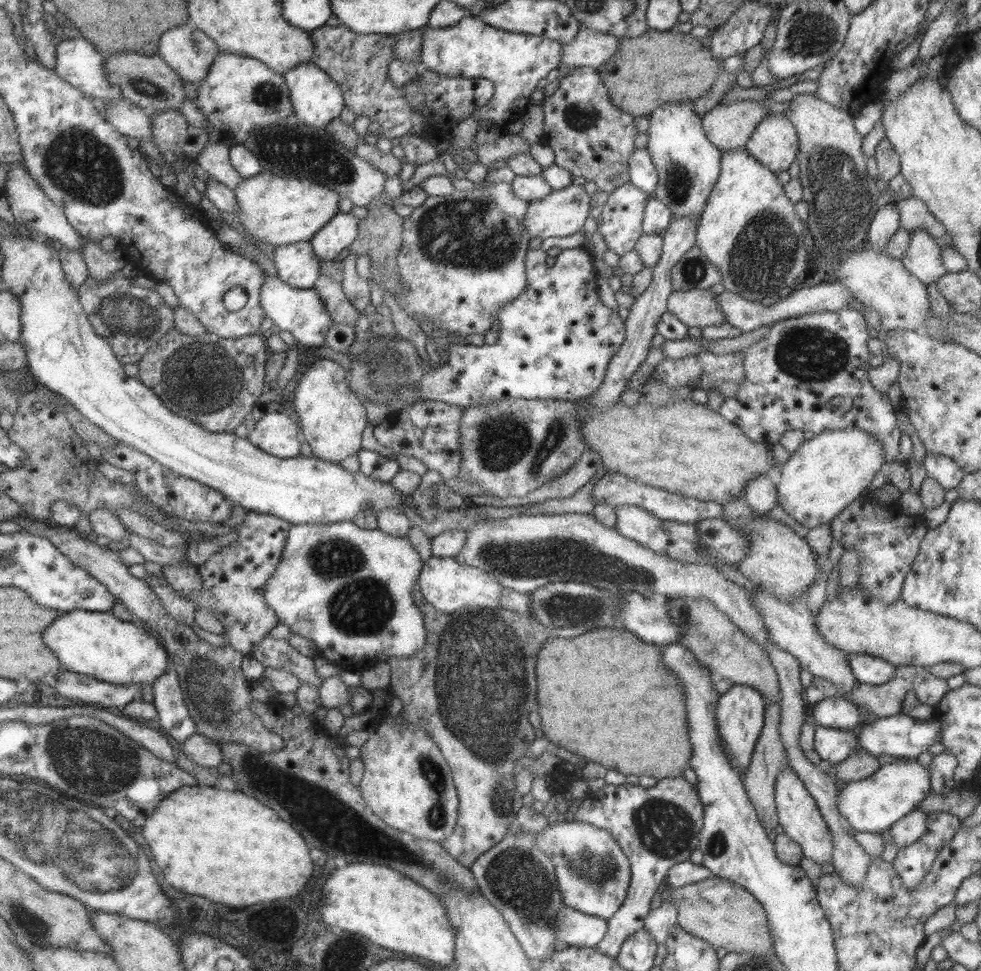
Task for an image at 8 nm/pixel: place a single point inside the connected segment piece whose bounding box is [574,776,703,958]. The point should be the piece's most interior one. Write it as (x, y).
(657, 827)

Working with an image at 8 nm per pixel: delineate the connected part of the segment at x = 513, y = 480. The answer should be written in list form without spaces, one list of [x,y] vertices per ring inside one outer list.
[[[501,398],[480,402],[462,408],[460,418],[460,453],[462,454],[461,480],[477,483],[485,494],[497,499],[520,501],[531,490],[553,482],[562,475],[576,458],[579,458],[586,444],[578,428],[582,425],[580,408],[575,401],[557,399]]]

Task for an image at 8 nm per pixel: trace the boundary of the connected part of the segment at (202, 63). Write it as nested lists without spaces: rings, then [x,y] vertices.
[[[189,22],[165,30],[157,54],[183,81],[193,84],[207,76],[219,48]]]

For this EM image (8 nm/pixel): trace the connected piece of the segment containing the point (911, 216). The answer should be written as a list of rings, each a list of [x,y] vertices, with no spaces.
[[[911,195],[909,198],[897,199],[894,206],[900,216],[901,228],[908,231],[917,227],[924,228],[940,250],[954,244],[945,227],[927,210],[926,204],[918,198]]]

